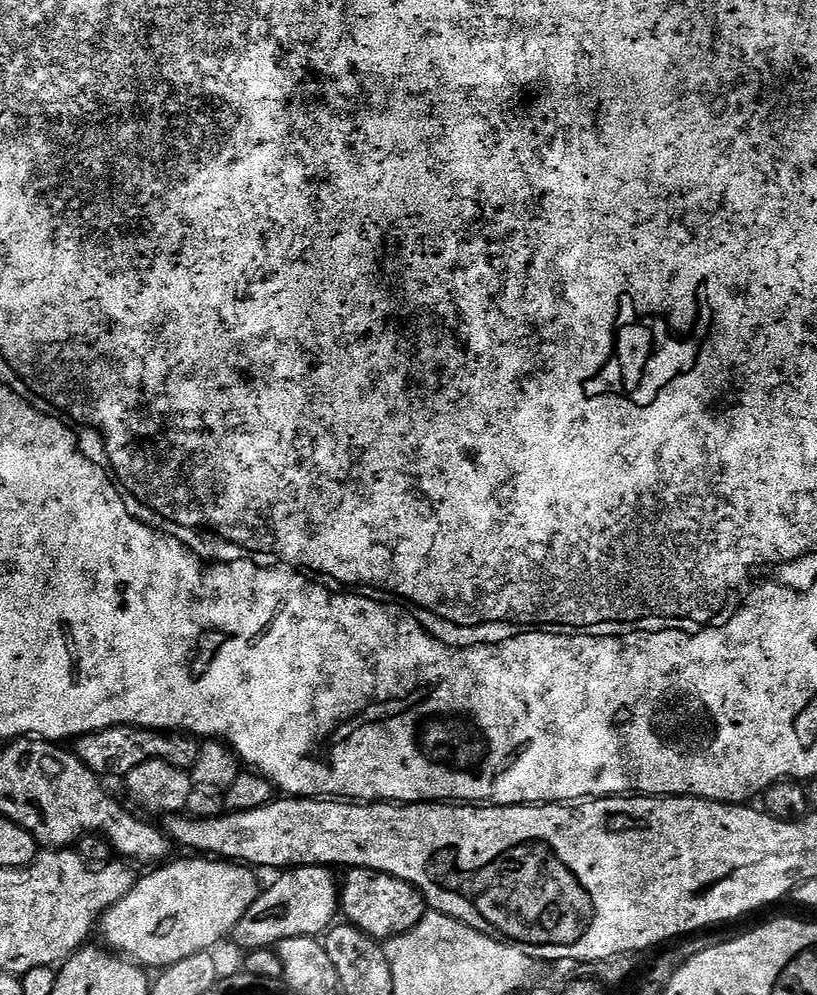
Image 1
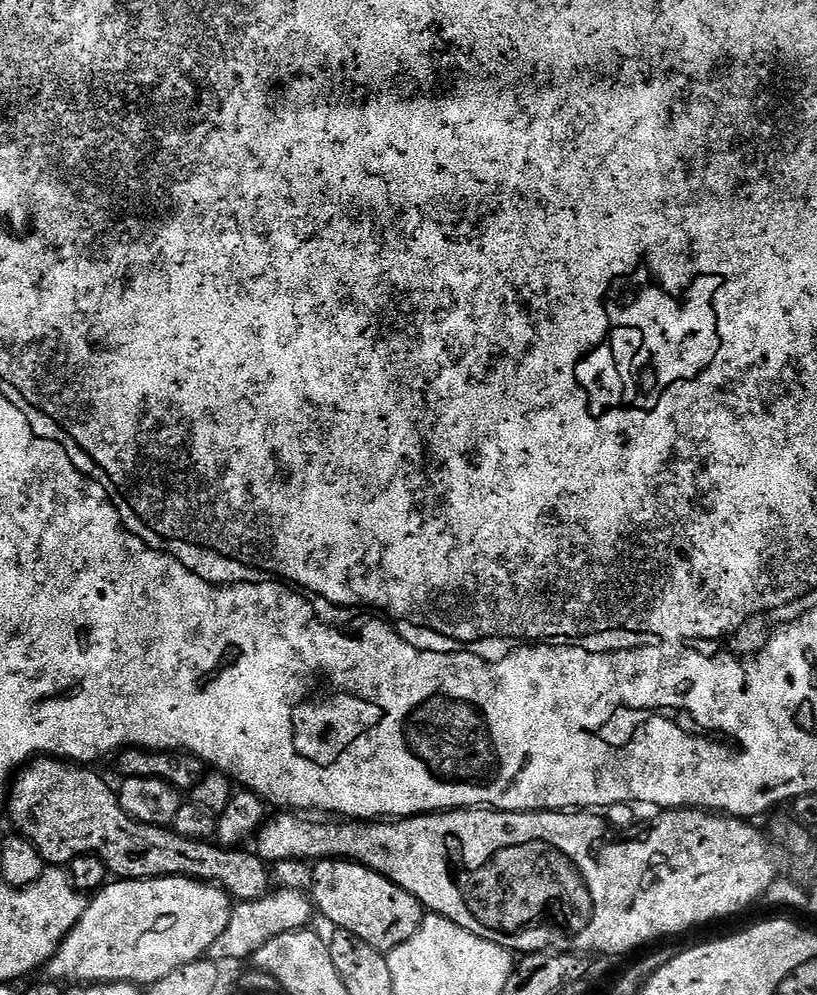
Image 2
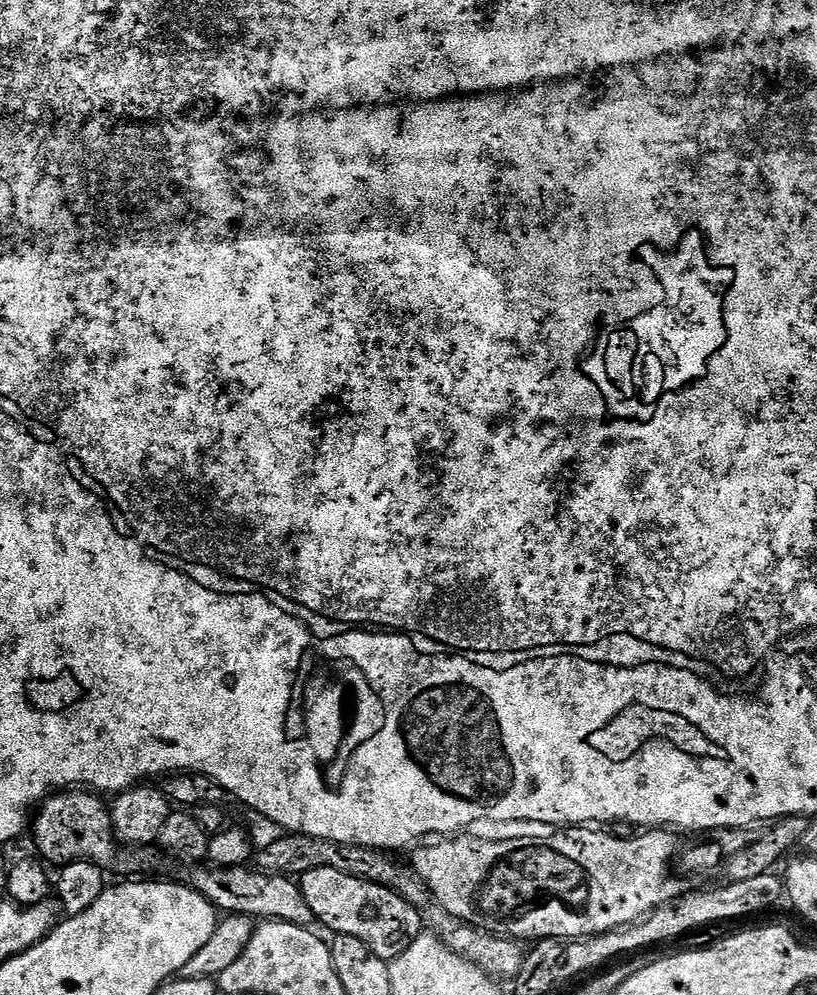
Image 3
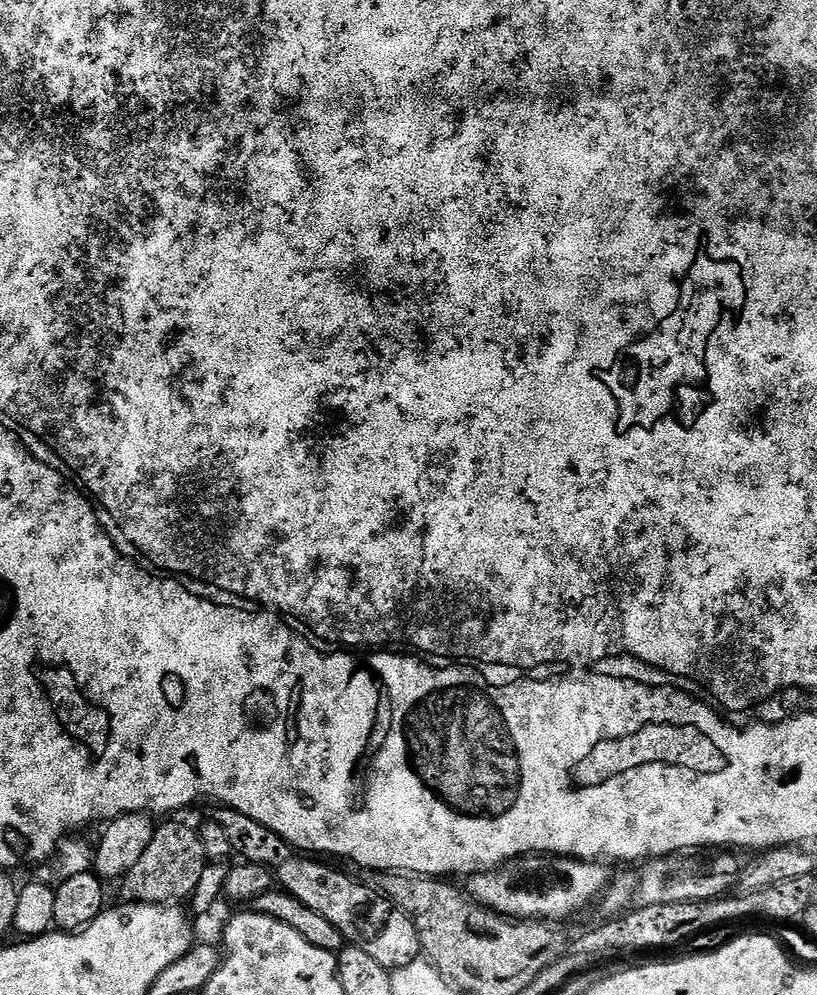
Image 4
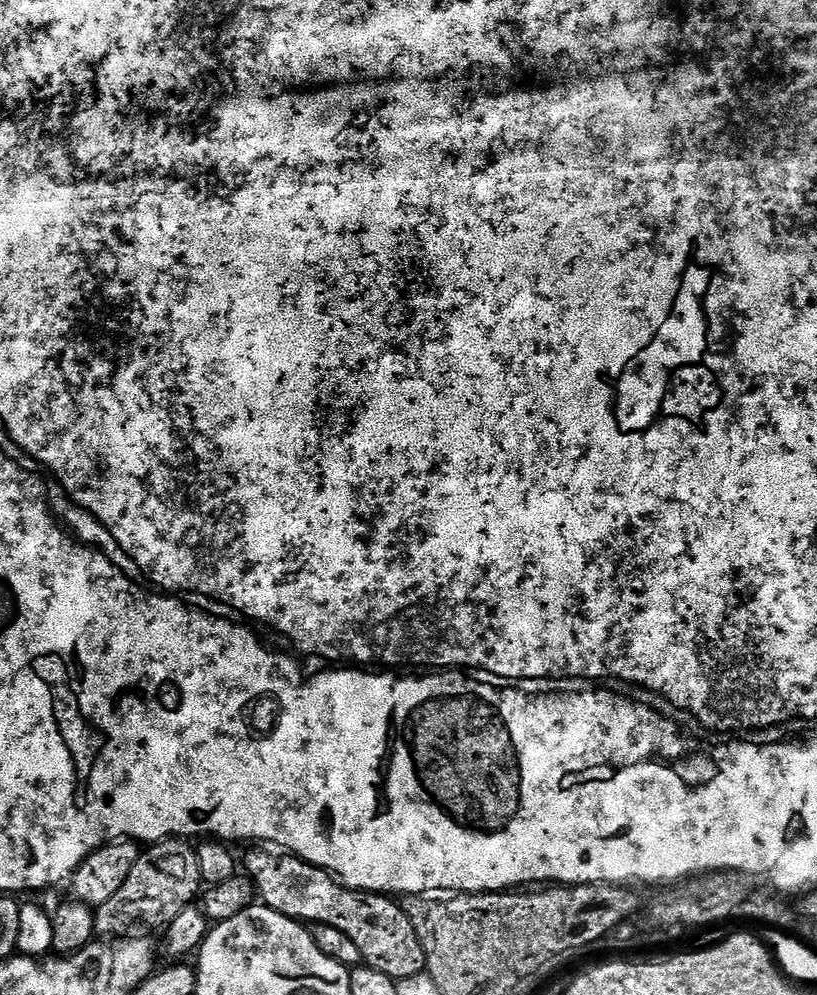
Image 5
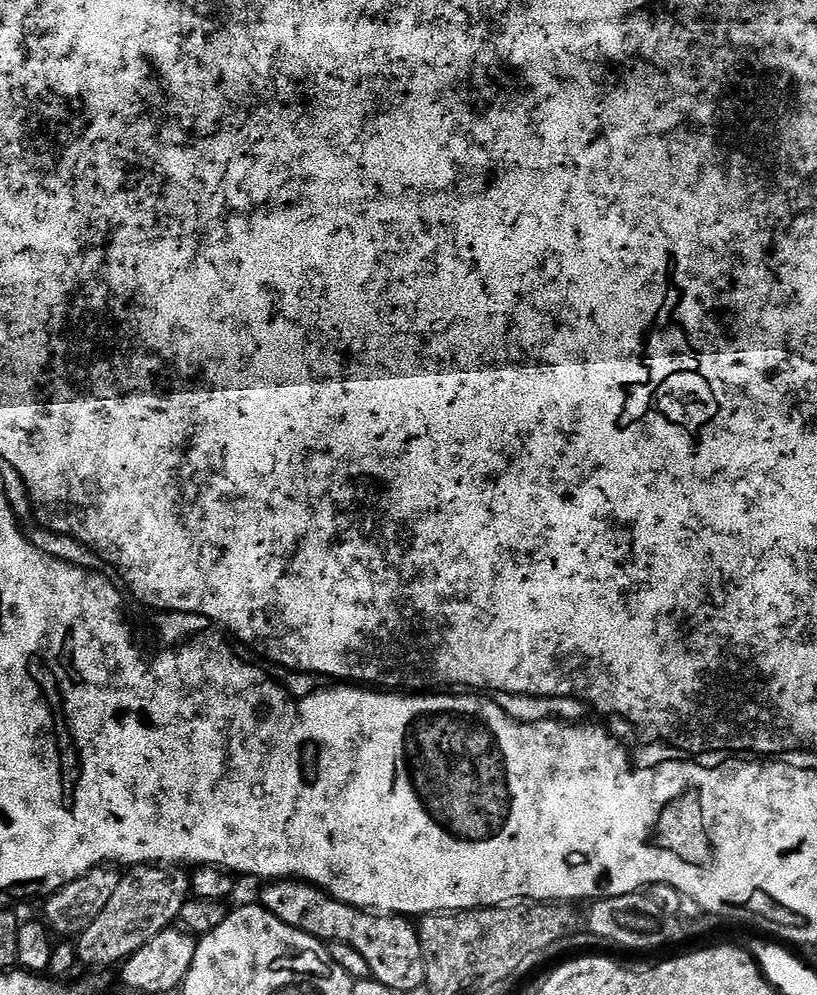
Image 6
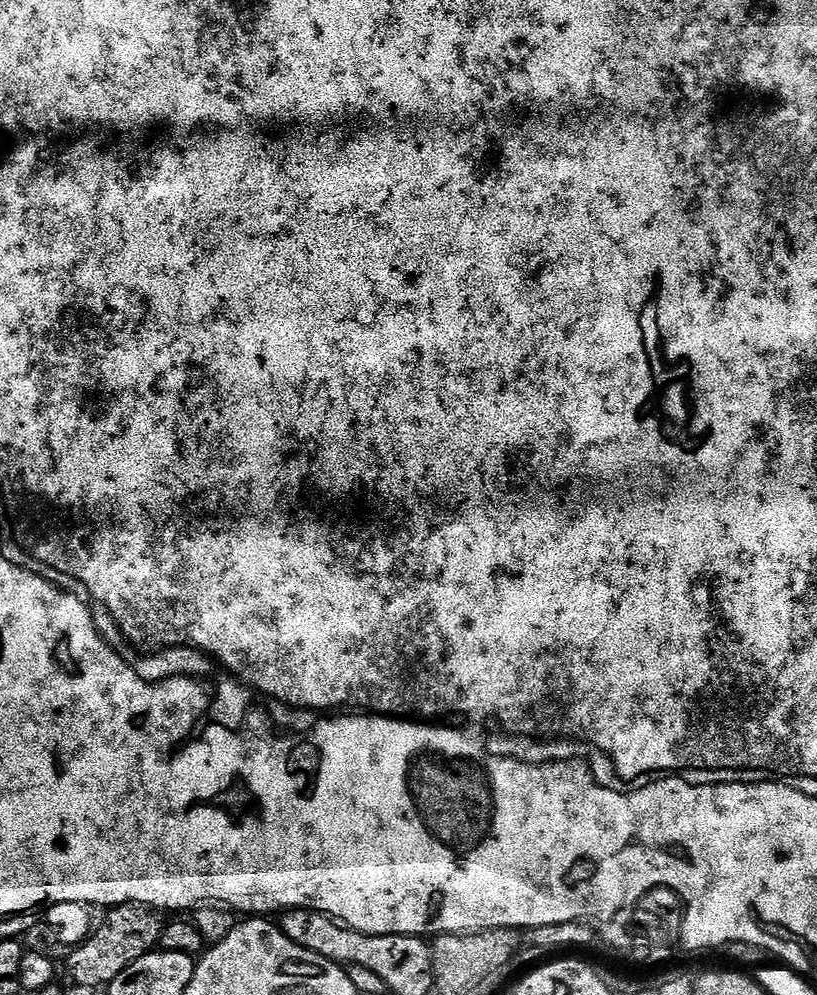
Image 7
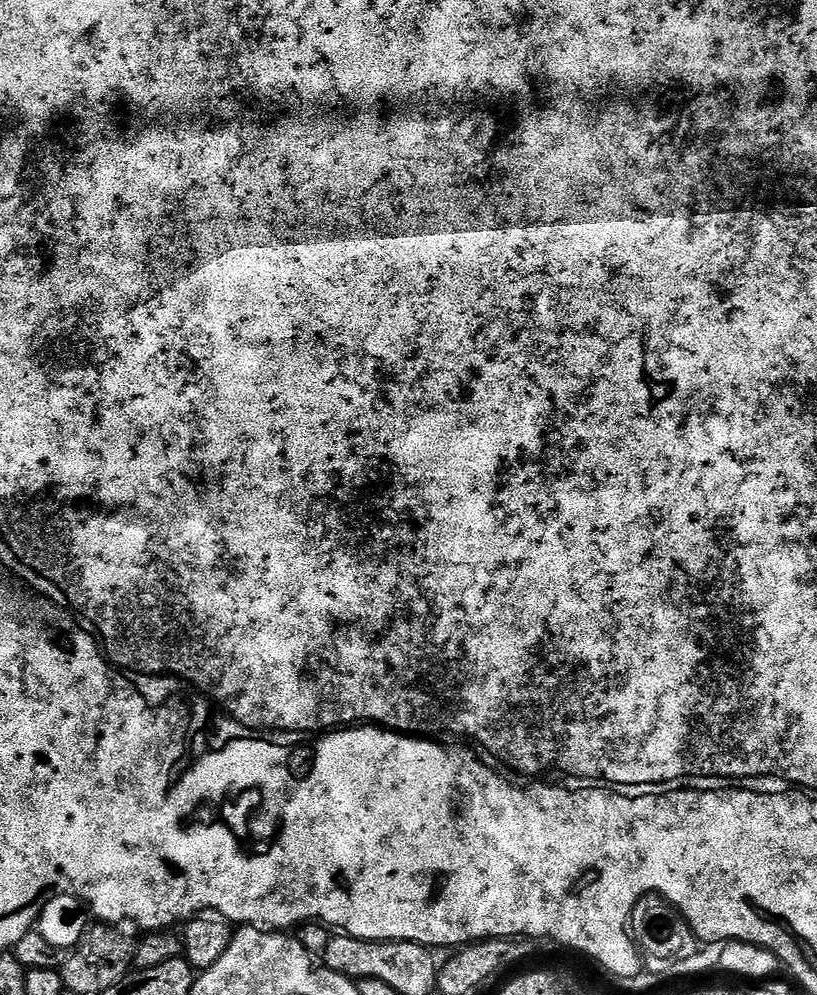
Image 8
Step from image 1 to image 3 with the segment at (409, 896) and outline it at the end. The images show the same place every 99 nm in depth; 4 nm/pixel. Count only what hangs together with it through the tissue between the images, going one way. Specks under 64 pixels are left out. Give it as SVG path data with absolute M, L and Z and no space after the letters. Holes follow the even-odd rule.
M329 868L304 873L299 877L298 885L315 919L324 923L329 933L358 938L358 942L370 946L370 950L383 960L392 961L402 955L422 932L421 913L391 888Z

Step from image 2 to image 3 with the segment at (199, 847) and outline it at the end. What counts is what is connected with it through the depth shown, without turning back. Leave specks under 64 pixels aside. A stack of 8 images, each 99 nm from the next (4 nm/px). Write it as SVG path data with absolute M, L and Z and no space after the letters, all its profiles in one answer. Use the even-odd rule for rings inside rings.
M61 790L49 796L39 805L30 828L30 832L36 835L37 850L55 866L77 863L79 860L95 861L109 873L117 872L120 878L136 878L139 872L154 871L160 864L161 856L155 847L136 846L125 851L128 852L125 856L120 856L122 848L112 833L109 805L100 800L103 799L91 790ZM245 865L234 868L211 866L193 868L196 869L186 877L188 887L195 888L202 894L202 898L209 900L217 913L229 916L250 916L256 920L294 924L307 928L315 923L315 916L306 905L299 885L291 877L270 875Z

